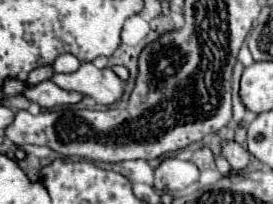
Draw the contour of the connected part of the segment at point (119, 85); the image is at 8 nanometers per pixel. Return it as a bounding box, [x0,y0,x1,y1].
[52,63,124,105]

